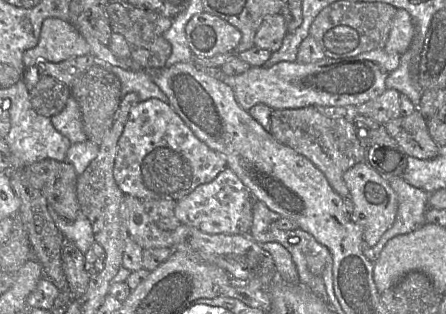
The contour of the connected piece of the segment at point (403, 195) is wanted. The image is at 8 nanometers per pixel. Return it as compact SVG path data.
M393 178L389 180L389 184L397 196L397 215L391 228L372 247L374 253L372 262L374 263L392 238L411 233L423 226L426 223L426 211L429 209L429 194L423 190L410 186L402 178Z

